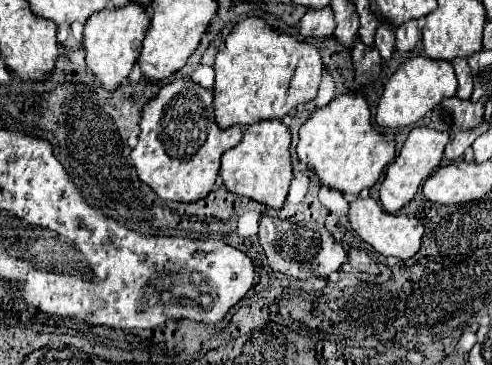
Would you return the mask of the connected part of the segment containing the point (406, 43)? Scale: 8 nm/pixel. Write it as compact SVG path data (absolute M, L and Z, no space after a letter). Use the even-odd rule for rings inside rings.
M410 20L402 26L396 28L396 50L398 52L410 52L414 50L414 46L418 44L420 40L420 28L418 28L418 22L416 20Z

